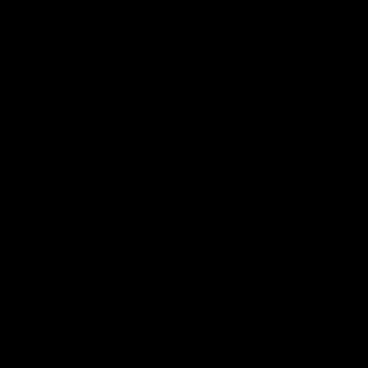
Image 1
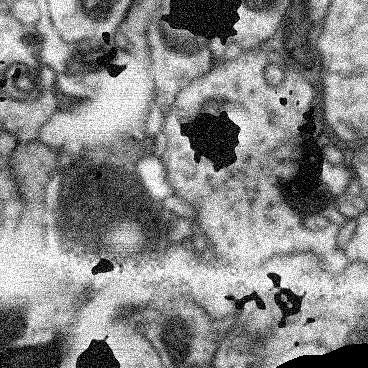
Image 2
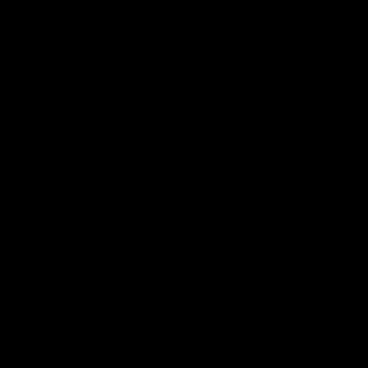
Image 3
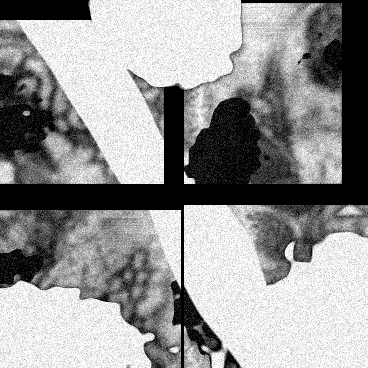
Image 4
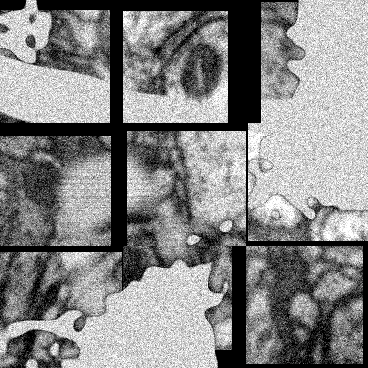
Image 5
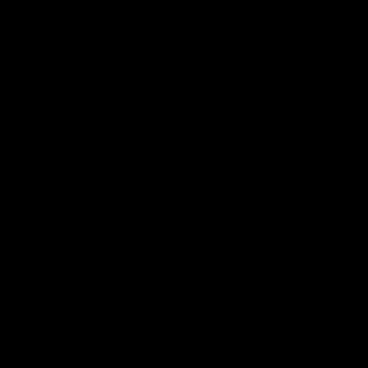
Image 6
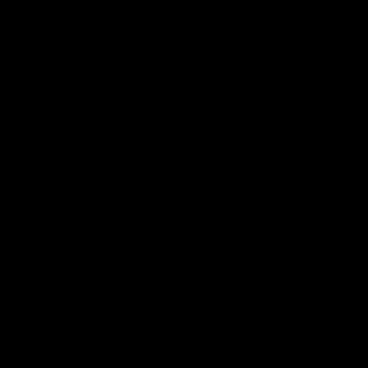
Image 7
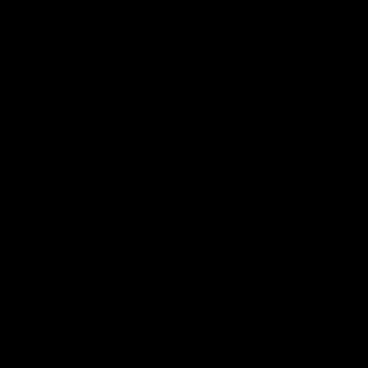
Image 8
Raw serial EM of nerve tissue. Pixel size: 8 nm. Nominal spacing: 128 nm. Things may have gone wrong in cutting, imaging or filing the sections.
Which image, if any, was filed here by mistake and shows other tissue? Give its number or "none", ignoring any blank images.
none

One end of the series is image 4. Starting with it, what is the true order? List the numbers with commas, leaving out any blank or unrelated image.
4, 2, 5

